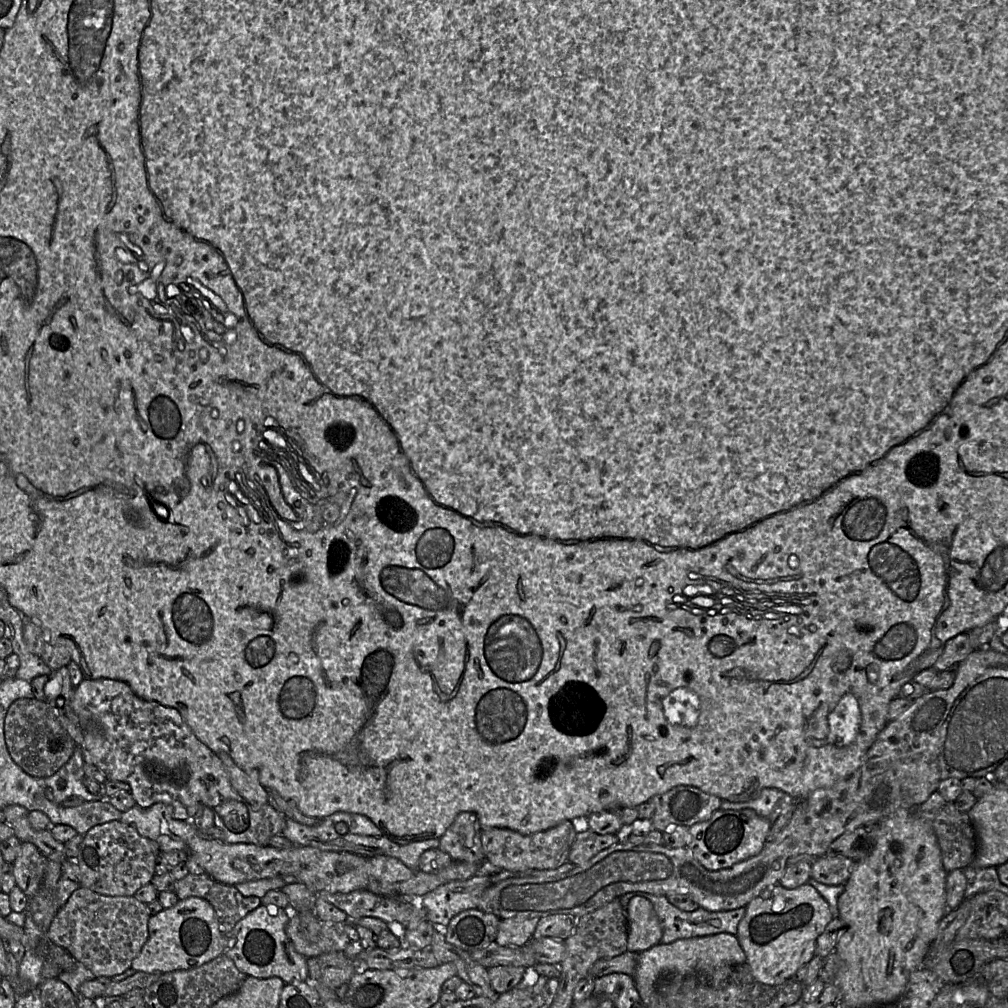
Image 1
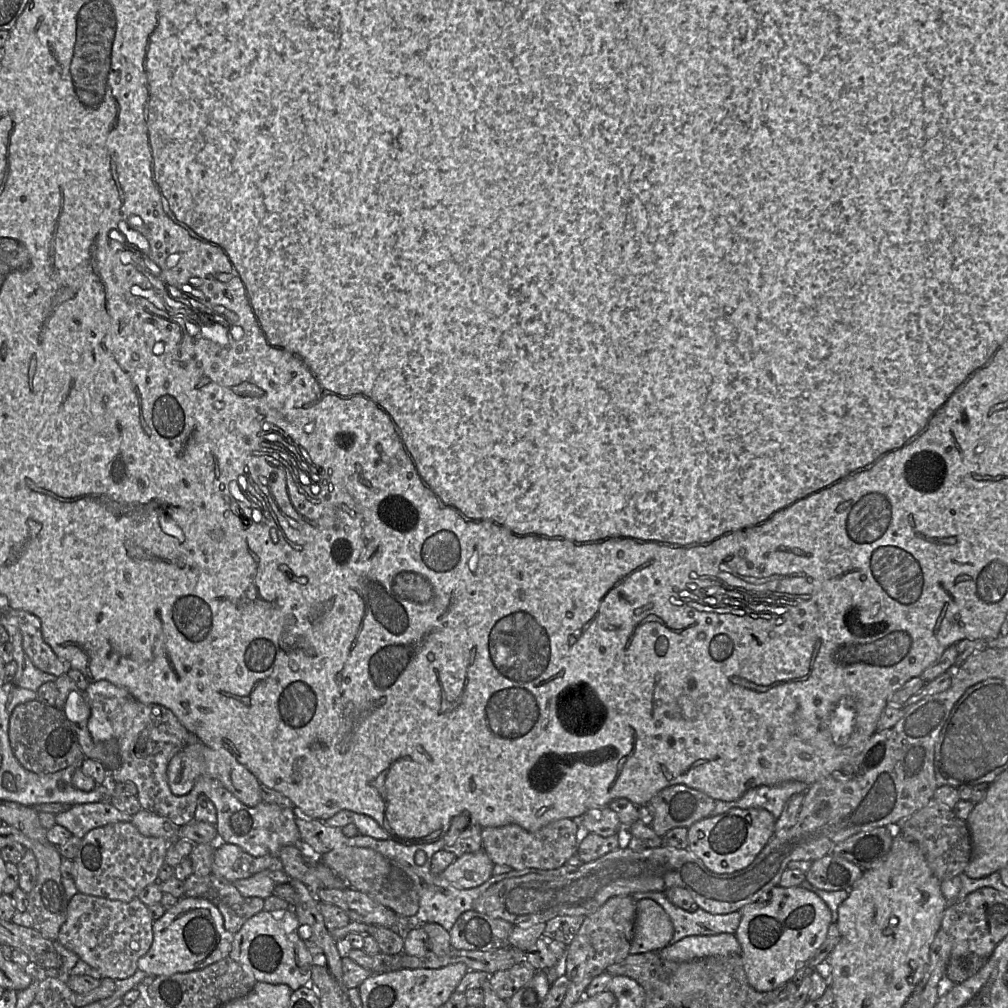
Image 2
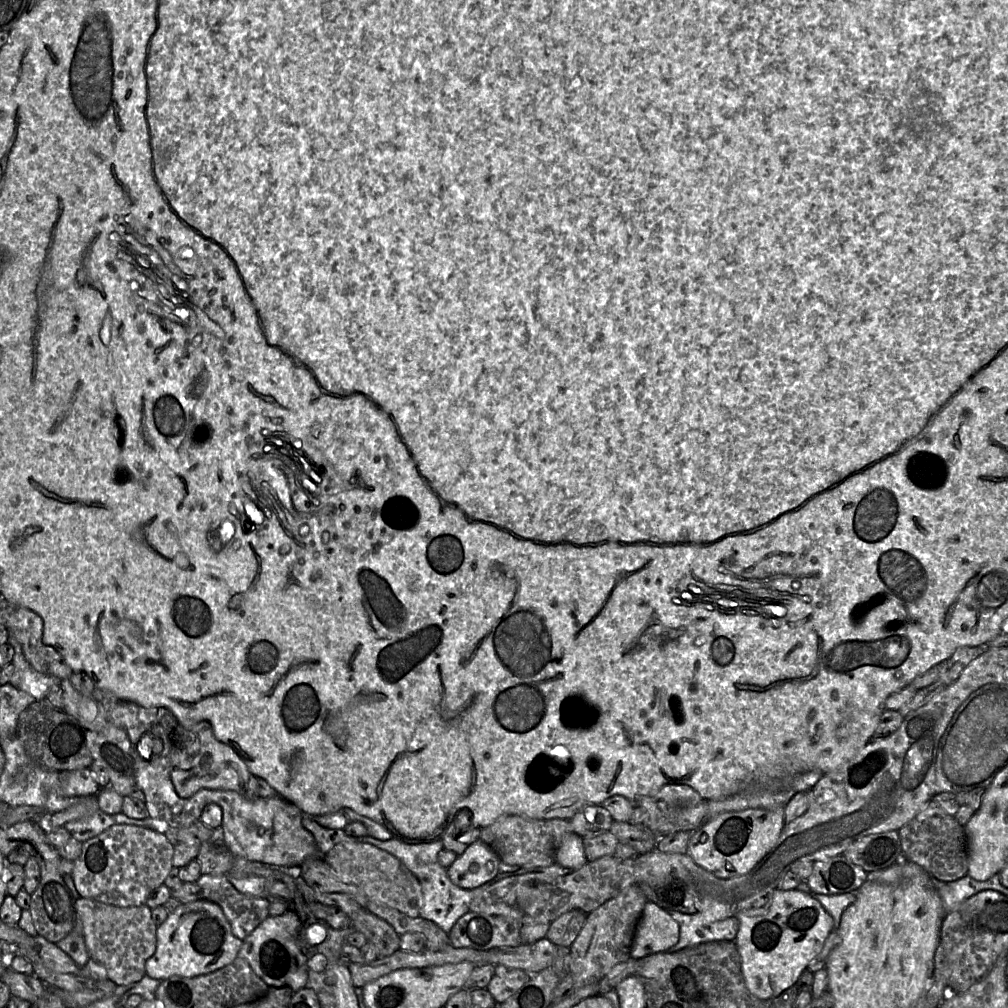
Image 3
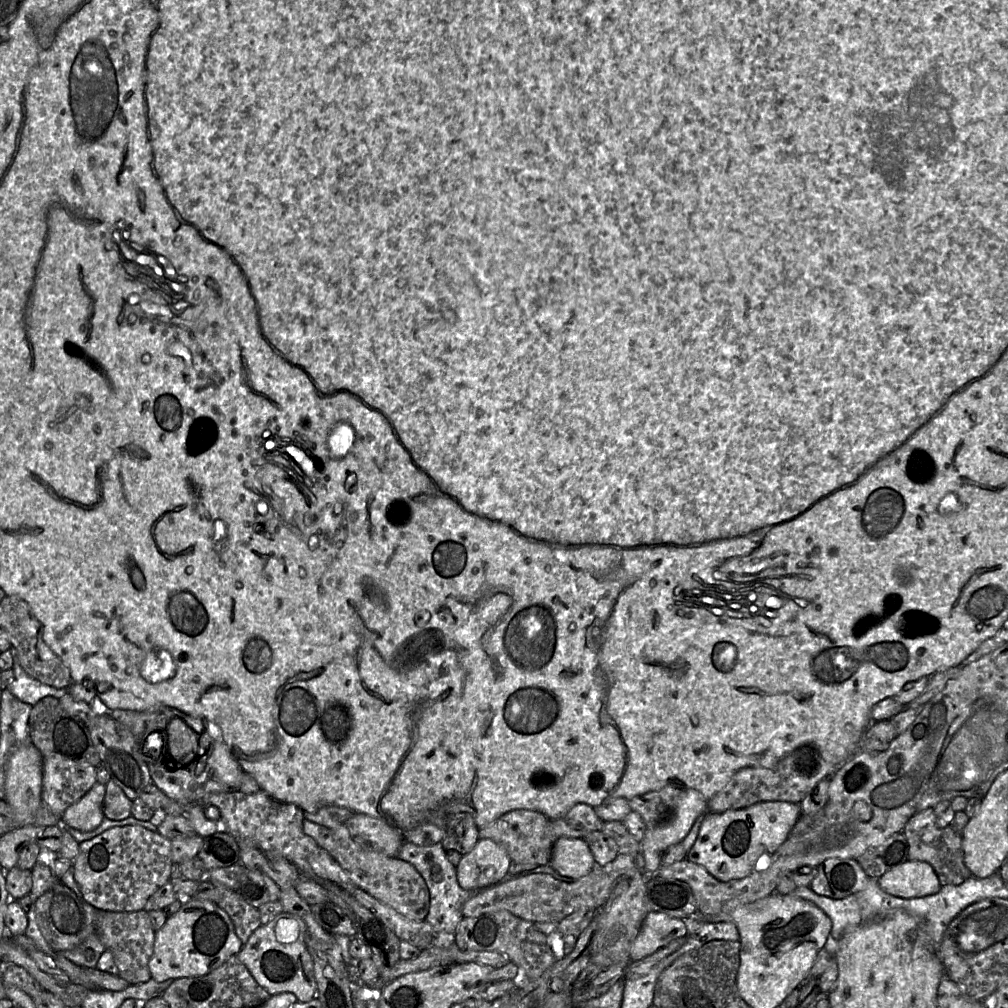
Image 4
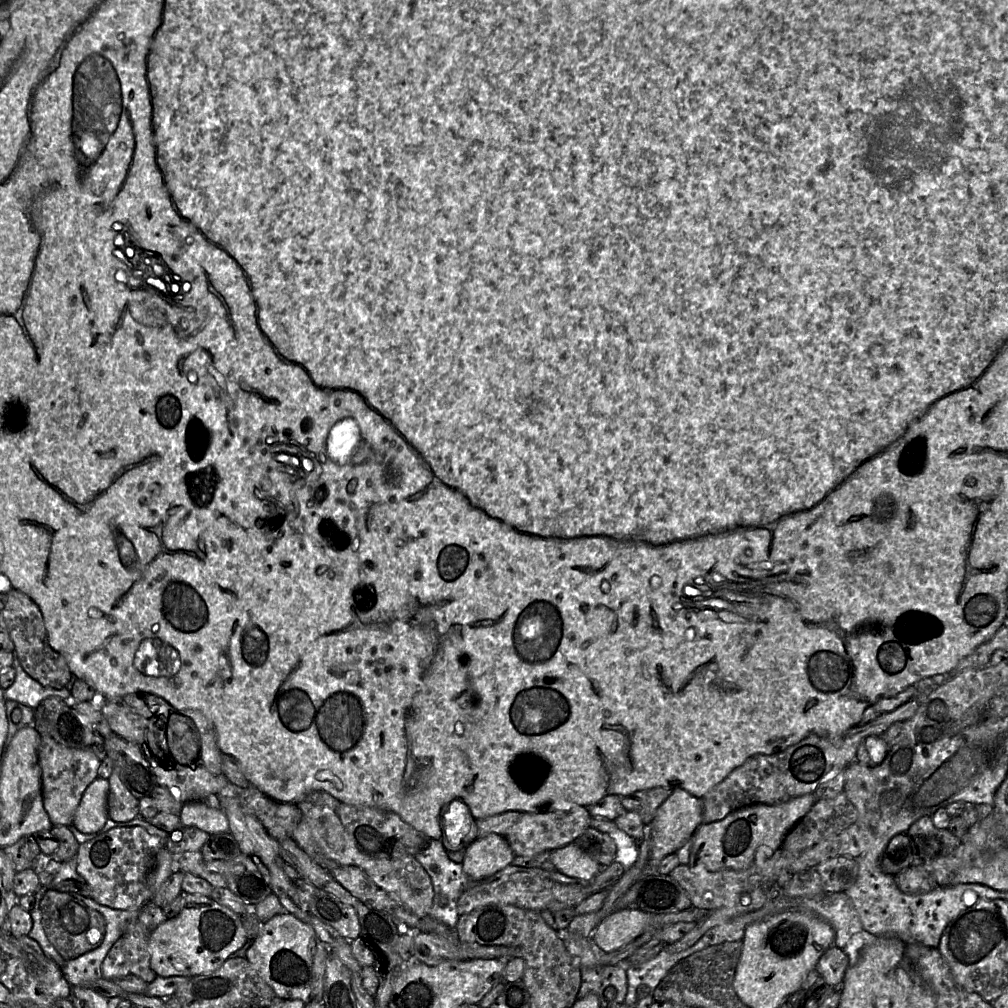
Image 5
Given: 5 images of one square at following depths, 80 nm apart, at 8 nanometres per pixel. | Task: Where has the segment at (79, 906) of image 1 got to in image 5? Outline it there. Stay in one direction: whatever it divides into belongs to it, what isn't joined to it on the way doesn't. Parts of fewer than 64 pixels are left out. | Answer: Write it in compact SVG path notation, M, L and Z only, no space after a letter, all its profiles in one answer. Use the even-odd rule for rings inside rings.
M137 920L123 934L125 936L125 951L130 960L130 974L138 976L148 984L157 977L150 967L148 951L150 933L151 931Z

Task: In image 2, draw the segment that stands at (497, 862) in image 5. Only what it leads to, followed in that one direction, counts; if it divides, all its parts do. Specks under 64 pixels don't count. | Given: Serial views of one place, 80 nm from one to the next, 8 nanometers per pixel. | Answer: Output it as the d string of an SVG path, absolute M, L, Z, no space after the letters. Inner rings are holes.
M481 849L456 858L440 875L460 889L469 889L480 886L493 876L493 867L493 861Z

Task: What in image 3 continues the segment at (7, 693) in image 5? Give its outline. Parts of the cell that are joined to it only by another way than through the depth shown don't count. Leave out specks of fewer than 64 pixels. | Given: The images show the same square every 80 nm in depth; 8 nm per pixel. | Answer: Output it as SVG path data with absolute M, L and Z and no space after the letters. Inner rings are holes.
M9 636L8 643L14 649L12 660L14 673L10 684L30 694L36 700L46 698L54 686L60 686L61 680L59 678L39 673L30 666L24 657L21 645L15 638Z

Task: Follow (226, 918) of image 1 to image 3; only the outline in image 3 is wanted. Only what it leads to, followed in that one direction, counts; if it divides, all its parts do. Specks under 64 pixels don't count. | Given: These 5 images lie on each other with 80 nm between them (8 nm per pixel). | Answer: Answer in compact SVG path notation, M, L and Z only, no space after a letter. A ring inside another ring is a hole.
M202 874L196 883L202 890L203 899L222 909L232 933L241 941L269 916L266 898L237 891L226 875Z

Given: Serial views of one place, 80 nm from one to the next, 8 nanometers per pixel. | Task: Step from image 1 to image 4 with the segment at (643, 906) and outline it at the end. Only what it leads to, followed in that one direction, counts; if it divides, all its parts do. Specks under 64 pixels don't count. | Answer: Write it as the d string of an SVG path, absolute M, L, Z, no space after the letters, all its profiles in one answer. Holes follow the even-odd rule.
M649 911L631 944L630 960L645 958L673 940L685 937L686 934L687 928L682 919L662 912Z

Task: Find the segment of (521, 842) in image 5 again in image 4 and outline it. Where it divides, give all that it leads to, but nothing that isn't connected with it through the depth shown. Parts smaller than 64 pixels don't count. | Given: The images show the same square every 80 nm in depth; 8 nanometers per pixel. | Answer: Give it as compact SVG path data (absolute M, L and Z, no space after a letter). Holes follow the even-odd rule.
M574 805L563 817L550 820L546 834L553 840L561 837L583 838L593 831L601 831L603 821L590 805Z

